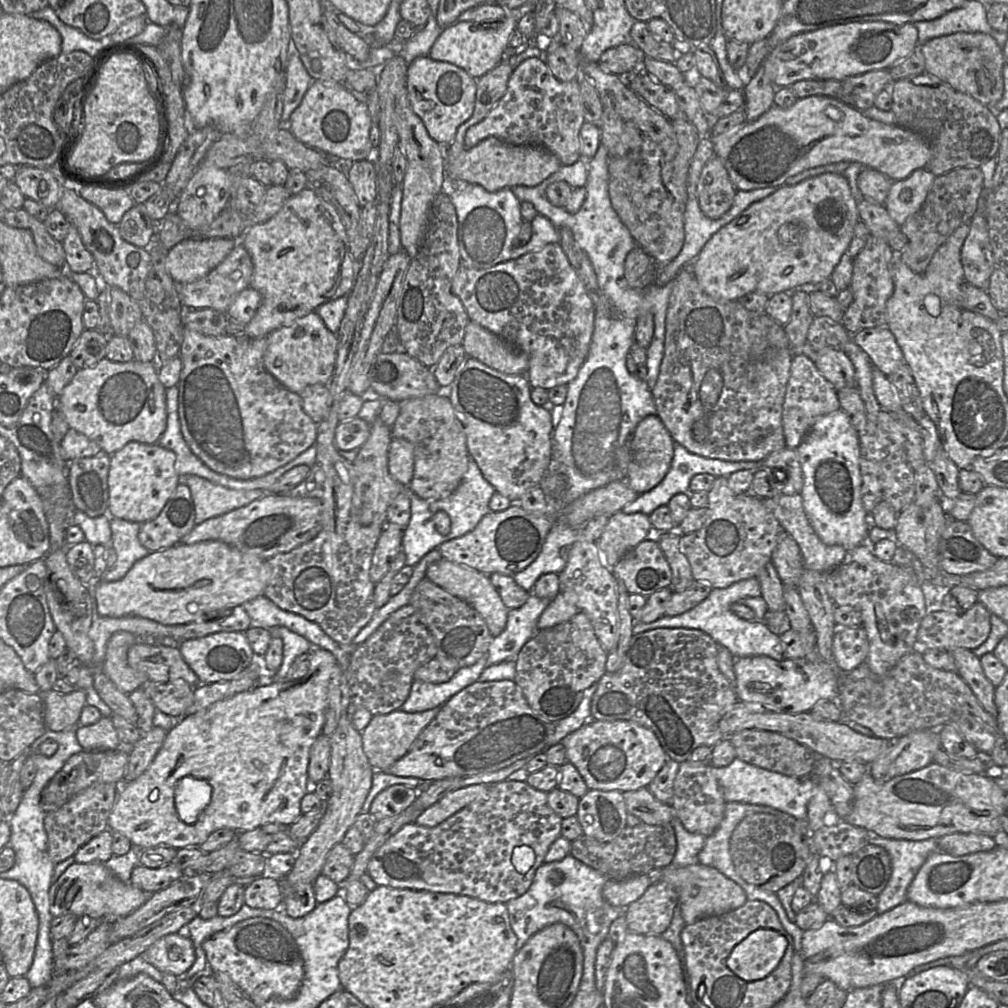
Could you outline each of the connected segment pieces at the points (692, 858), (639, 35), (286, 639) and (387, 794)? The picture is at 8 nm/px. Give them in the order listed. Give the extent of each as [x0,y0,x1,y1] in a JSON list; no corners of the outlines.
[[671,817,707,867],[630,21,678,63],[269,626,313,681],[370,784,419,821]]

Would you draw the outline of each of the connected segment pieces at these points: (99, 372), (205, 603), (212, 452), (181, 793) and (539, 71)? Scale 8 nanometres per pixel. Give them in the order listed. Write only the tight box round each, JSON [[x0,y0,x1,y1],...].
[[56,357,167,455],[95,542,269,625],[178,326,317,480],[175,776,212,824],[464,54,584,166]]

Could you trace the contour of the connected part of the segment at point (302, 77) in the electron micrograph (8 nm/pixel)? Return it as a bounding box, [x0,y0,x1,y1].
[281,44,314,128]

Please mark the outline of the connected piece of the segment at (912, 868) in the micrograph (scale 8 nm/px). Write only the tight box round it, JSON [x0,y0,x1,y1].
[869,831,939,914]

